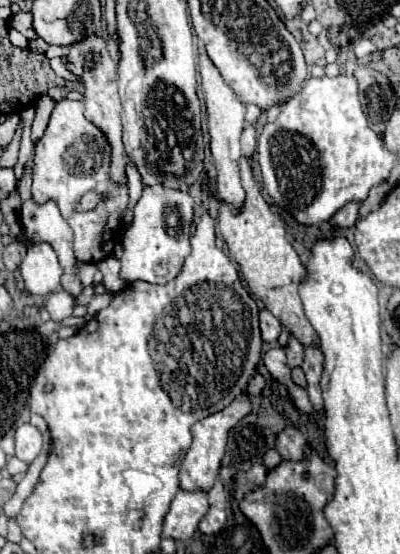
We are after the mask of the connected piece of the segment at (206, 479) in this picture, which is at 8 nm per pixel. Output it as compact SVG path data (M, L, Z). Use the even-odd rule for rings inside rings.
M243 393L241 397L237 397L237 401L233 401L233 405L229 405L227 409L205 417L203 421L193 425L193 443L187 451L187 455L183 457L183 463L179 467L179 487L183 491L209 491L219 475L219 467L221 467L221 459L225 455L225 445L227 445L227 433L229 429L243 419L247 413L251 411L251 403L247 399L247 395Z

